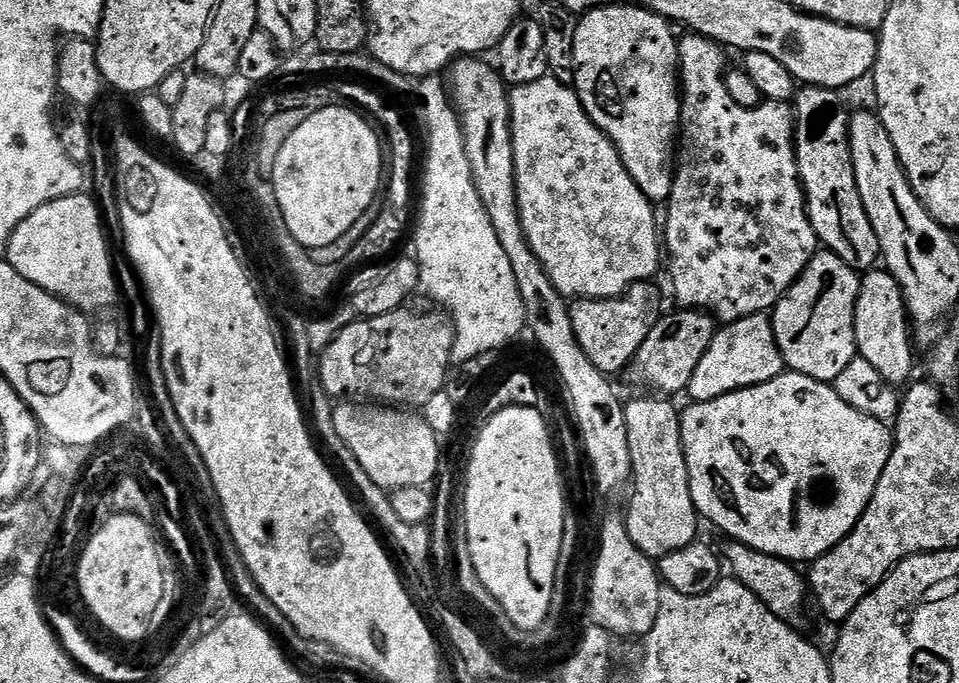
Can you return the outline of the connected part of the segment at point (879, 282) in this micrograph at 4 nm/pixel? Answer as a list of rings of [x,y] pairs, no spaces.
[[[886,270],[865,271],[854,314],[854,338],[859,359],[870,362],[870,366],[874,366],[886,382],[894,386],[907,385],[913,379],[912,371],[916,368],[912,332],[914,328],[910,323],[908,304],[904,301],[904,291],[898,281]]]

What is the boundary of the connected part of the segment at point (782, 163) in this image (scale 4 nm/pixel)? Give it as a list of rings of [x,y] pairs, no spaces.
[[[688,34],[679,41],[680,49],[680,131],[678,133],[678,163],[676,177],[670,198],[666,201],[669,212],[667,223],[662,228],[662,244],[669,248],[669,262],[666,272],[672,275],[672,292],[681,309],[699,310],[716,317],[724,324],[733,324],[747,316],[758,316],[776,307],[776,304],[794,286],[794,282],[806,270],[806,266],[814,259],[818,251],[816,231],[808,217],[808,201],[804,195],[804,185],[800,183],[800,170],[796,165],[796,121],[794,108],[788,102],[764,102],[758,108],[738,106],[734,98],[730,98],[726,67],[724,68],[725,49],[715,40],[707,40],[705,36]]]

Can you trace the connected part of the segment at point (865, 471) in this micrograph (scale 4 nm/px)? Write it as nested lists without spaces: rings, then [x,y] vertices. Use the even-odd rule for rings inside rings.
[[[785,370],[770,382],[759,384],[753,388],[739,388],[736,392],[727,392],[713,400],[702,400],[689,403],[687,412],[680,417],[682,430],[682,446],[686,454],[686,466],[690,478],[690,494],[697,513],[722,531],[728,532],[727,539],[737,544],[745,544],[762,554],[774,554],[783,560],[793,562],[811,562],[822,554],[832,551],[832,547],[842,542],[850,534],[850,530],[862,518],[874,490],[878,486],[878,478],[882,478],[882,470],[886,470],[886,462],[892,453],[894,432],[885,421],[867,416],[850,406],[836,393],[831,383],[815,380],[791,370]]]

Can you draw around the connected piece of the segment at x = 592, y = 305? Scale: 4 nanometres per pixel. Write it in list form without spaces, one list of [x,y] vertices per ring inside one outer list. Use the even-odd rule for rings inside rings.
[[[656,282],[636,284],[615,300],[576,300],[571,310],[574,332],[586,358],[602,373],[623,373],[661,318],[660,288]]]

